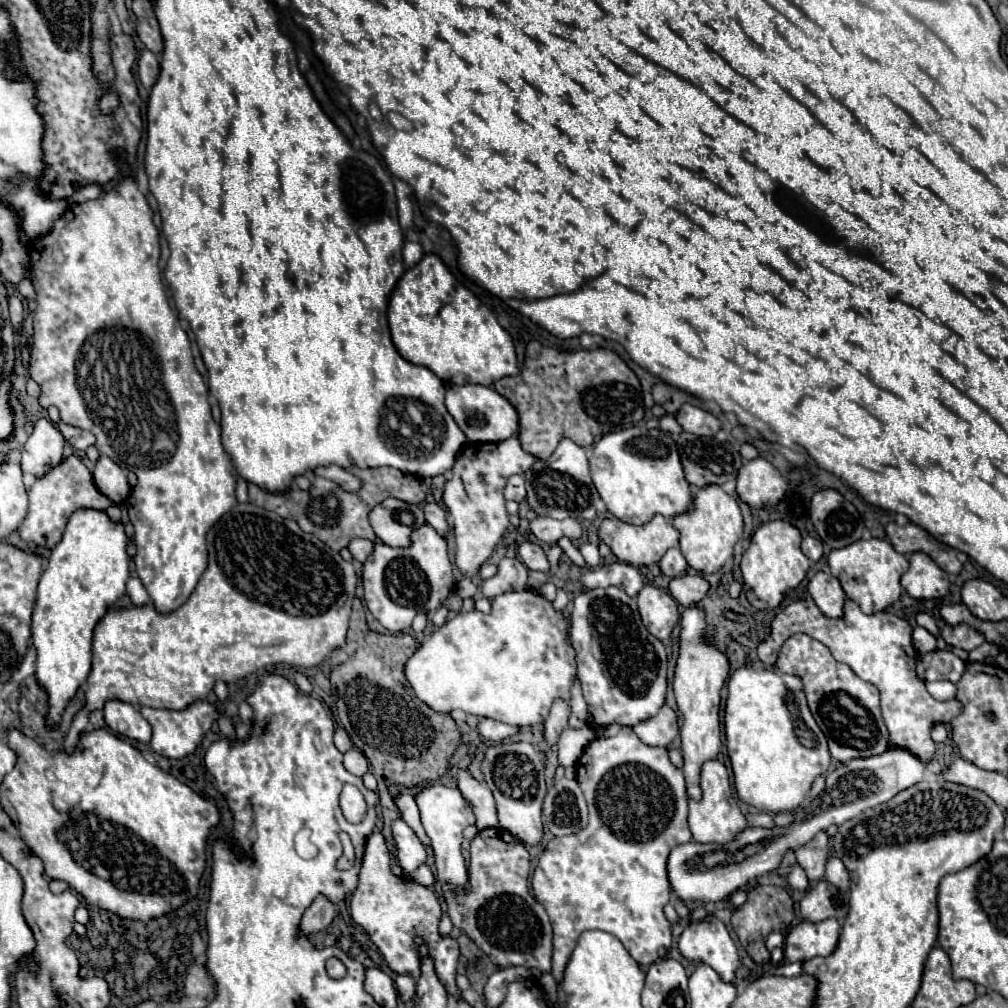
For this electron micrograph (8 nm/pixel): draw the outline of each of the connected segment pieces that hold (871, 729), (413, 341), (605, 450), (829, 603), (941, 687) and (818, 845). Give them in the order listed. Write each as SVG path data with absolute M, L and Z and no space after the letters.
M805 633L791 635L783 643L773 669L779 673L797 675L803 681L809 709L829 741L833 759L845 763L855 757L879 755L889 747L889 733L881 719L877 687L857 677L853 669L849 669L849 665L839 663L817 639Z
M427 253L415 267L407 269L405 275L397 281L389 299L389 329L391 339L403 359L415 365L429 367L445 383L453 381L465 385L471 381L479 385L493 385L501 377L519 373L511 335L499 325L495 315L451 275L441 257L435 253Z
M629 427L617 433L607 433L599 443L595 443L589 465L601 499L623 523L643 525L657 513L663 517L675 517L691 507L693 497L689 483L683 477L675 441L661 429Z
M817 571L809 583L807 591L817 603L817 607L827 615L827 617L841 617L843 615L843 603L845 603L845 593L839 585L839 581L833 575L827 575L823 571Z
M934 681L925 684L932 697L938 701L948 701L955 698L957 688L950 681Z
M819 831L807 845L803 845L795 851L797 863L807 873L809 881L819 881L825 875L825 861L829 857L827 839L829 839L827 833Z

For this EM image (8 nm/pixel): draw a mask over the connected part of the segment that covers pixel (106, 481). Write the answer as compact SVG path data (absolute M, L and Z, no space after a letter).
M99 457L99 461L95 463L93 479L97 489L115 503L125 503L131 493L131 485L127 481L125 471L109 457Z

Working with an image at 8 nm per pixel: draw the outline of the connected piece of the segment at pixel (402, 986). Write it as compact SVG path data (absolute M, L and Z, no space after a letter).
M397 975L395 977L395 987L397 987L403 1001L413 999L413 995L415 995L415 979L411 975Z

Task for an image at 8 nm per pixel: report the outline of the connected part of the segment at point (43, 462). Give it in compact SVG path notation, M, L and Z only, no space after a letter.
M47 417L39 419L35 423L35 431L29 435L19 457L23 471L33 473L37 477L45 475L63 459L63 447L65 437L55 427L55 423Z

